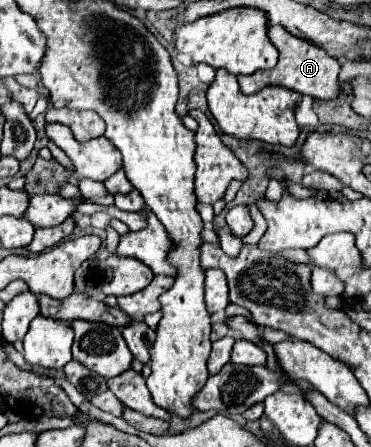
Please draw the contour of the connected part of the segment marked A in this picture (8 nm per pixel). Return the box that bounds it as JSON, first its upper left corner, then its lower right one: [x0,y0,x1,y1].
[238,25,340,99]

